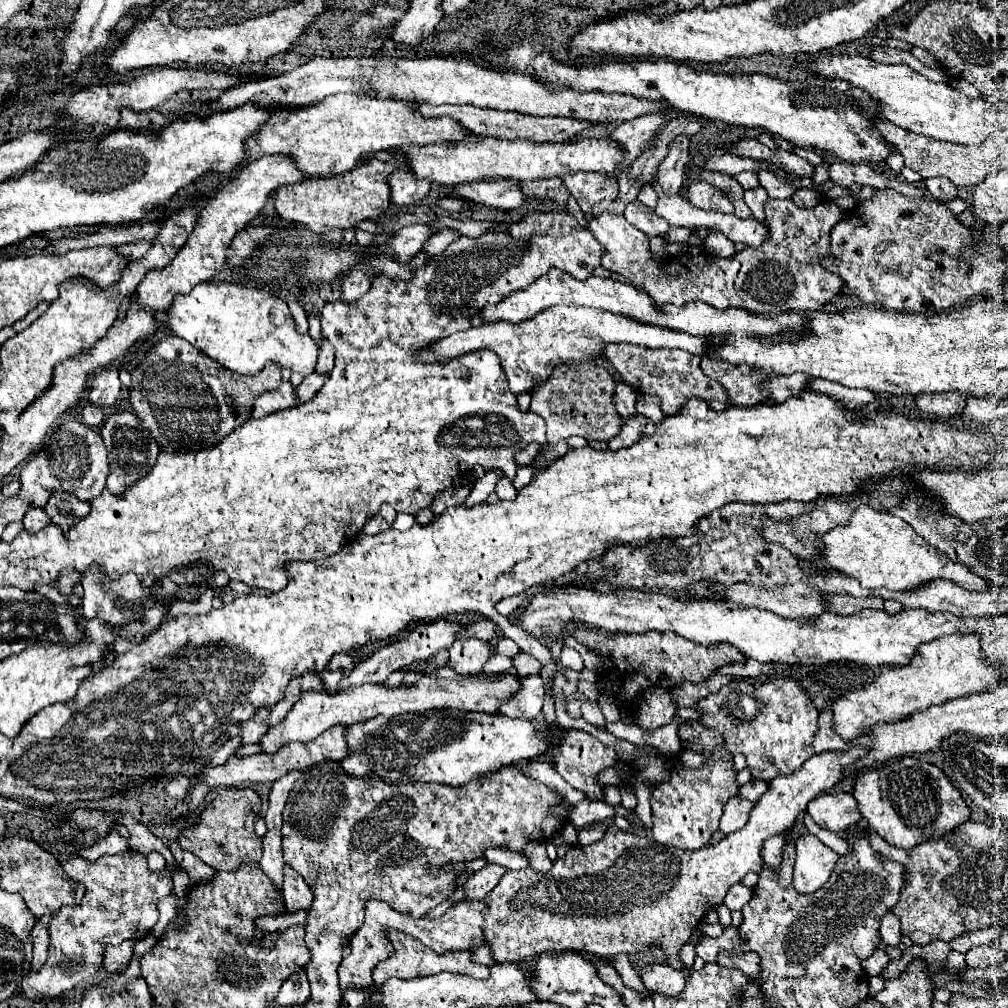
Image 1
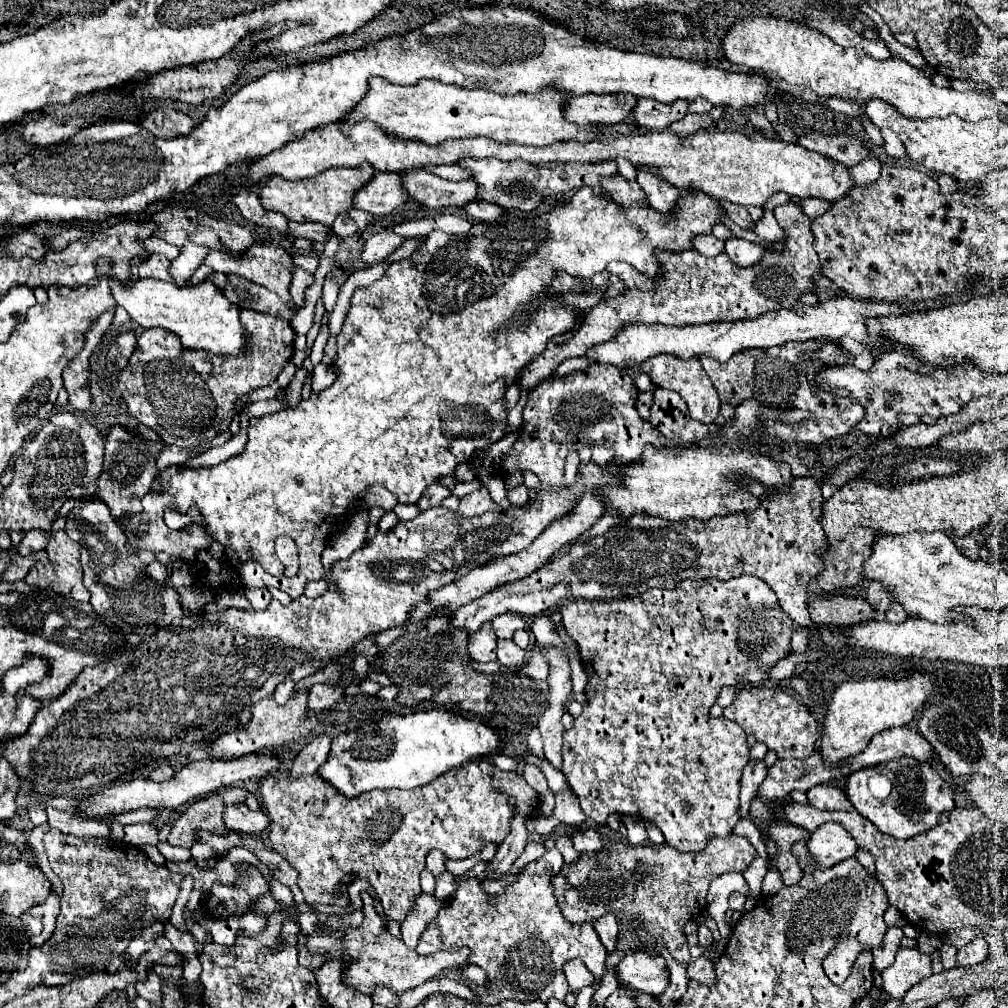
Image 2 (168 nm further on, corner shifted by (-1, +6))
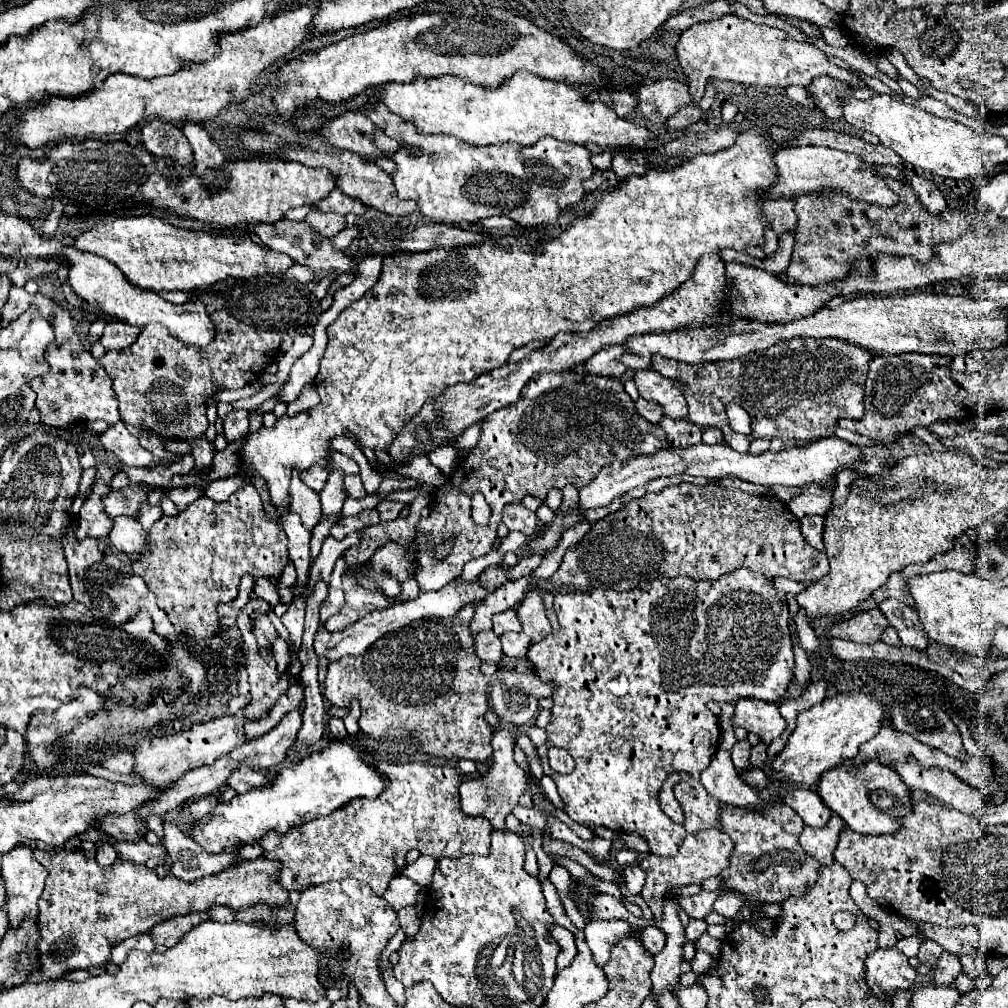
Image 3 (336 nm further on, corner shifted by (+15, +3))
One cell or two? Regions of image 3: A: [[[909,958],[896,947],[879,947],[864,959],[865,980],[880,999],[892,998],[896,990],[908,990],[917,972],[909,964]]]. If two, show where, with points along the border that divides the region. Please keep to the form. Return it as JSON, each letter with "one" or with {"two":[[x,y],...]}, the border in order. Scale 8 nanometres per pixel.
{"A":"one"}

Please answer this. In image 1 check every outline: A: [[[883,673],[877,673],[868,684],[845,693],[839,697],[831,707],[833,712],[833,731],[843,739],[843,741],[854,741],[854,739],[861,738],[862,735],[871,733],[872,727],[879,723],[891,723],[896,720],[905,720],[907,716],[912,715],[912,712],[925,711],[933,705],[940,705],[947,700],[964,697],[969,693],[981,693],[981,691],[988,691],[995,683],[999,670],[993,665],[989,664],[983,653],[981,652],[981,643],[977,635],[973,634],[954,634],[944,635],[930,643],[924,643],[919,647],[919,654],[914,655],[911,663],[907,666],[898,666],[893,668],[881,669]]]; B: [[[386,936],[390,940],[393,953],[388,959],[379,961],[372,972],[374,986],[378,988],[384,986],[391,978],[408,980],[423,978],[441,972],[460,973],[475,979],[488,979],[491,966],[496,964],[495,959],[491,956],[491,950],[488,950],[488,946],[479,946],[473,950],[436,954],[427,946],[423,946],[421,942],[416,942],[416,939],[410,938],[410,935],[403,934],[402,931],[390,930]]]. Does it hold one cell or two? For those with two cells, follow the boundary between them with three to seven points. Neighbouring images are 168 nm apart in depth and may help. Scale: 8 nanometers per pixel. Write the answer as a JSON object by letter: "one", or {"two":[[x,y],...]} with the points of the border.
{"A":"one","B":{"two":[[471,950],[471,959],[475,963],[490,967]]}}

